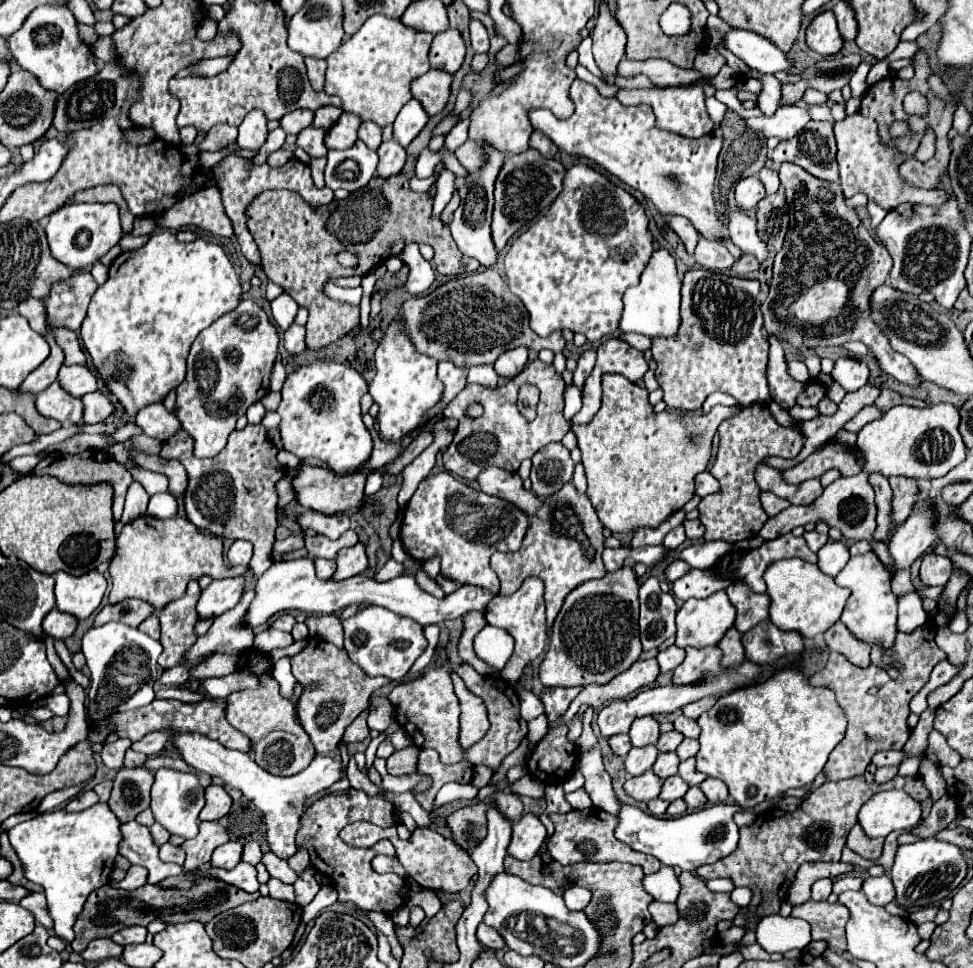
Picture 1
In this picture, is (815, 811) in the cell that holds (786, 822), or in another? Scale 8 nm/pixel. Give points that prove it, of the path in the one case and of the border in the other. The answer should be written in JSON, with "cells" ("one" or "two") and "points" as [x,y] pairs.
{"cells":"one","points":[[792,824],[810,829]]}

